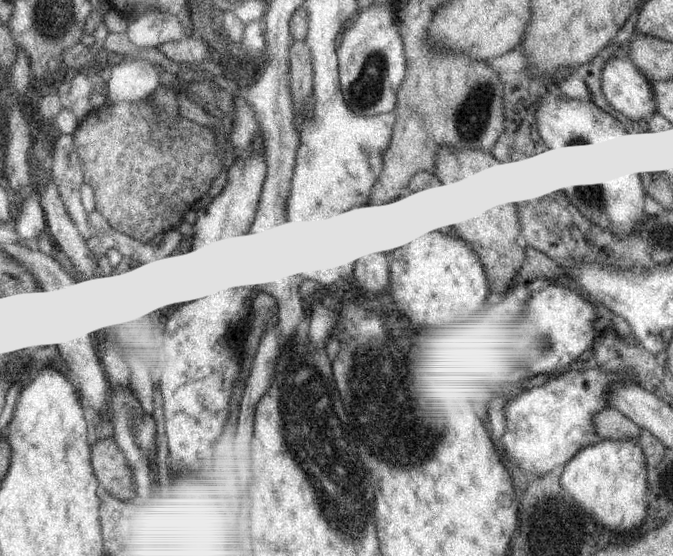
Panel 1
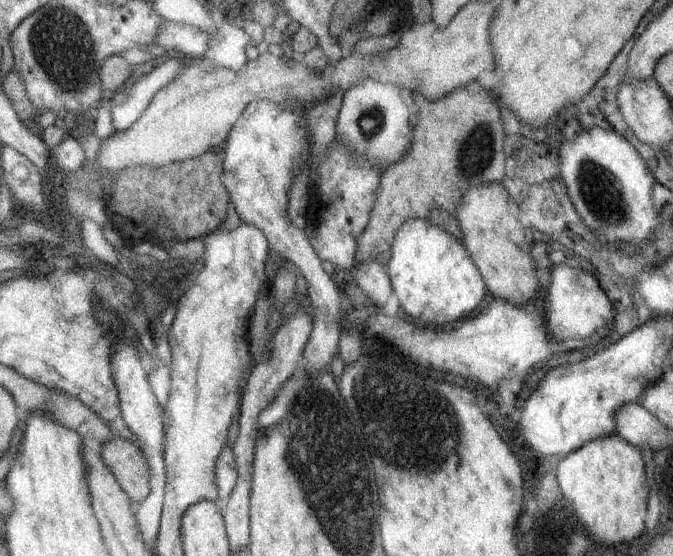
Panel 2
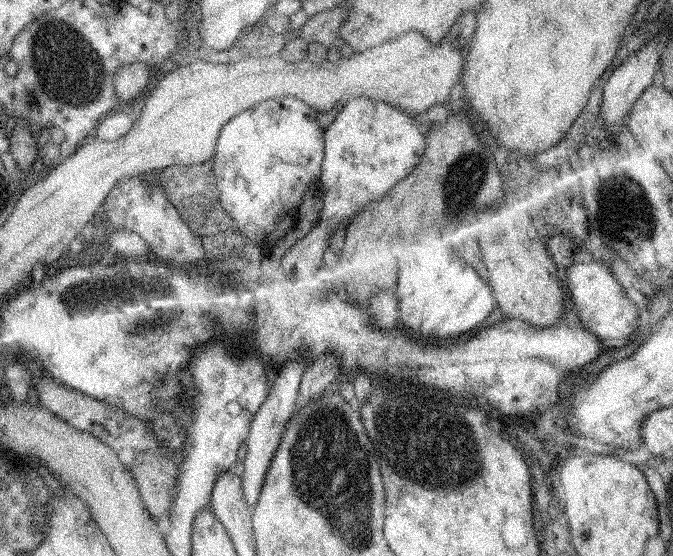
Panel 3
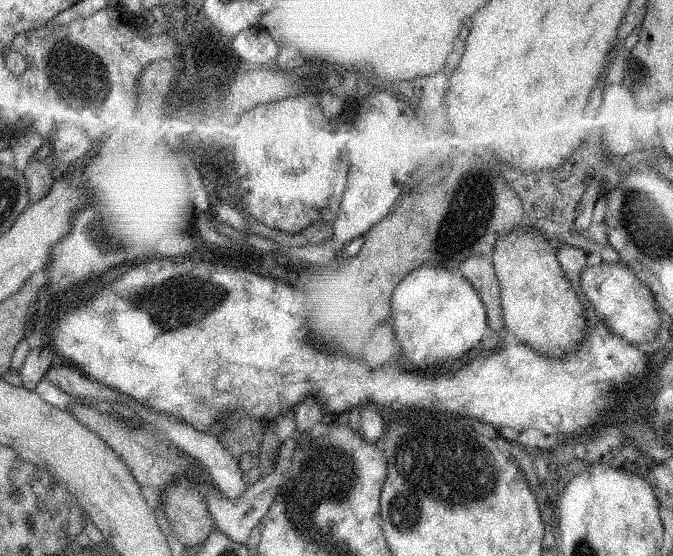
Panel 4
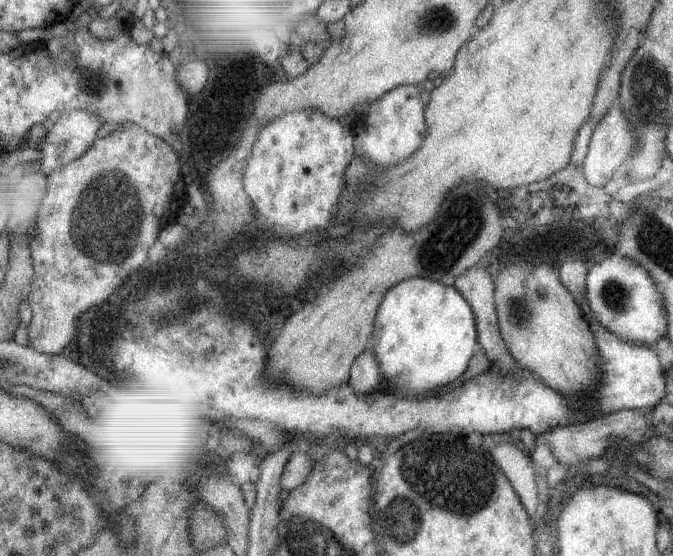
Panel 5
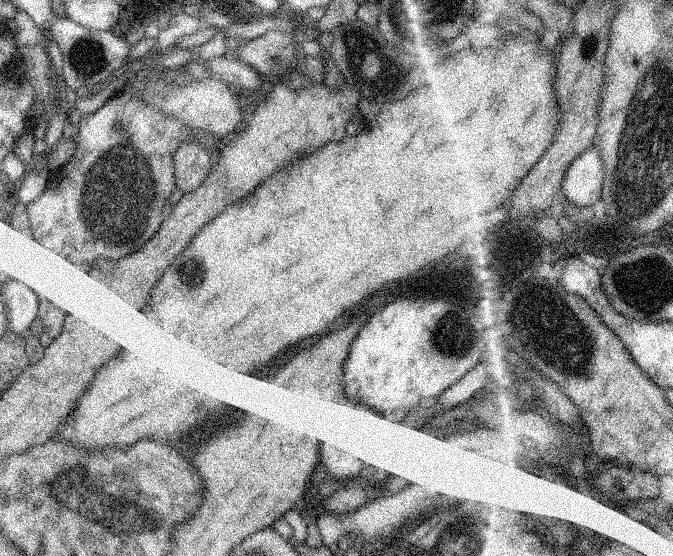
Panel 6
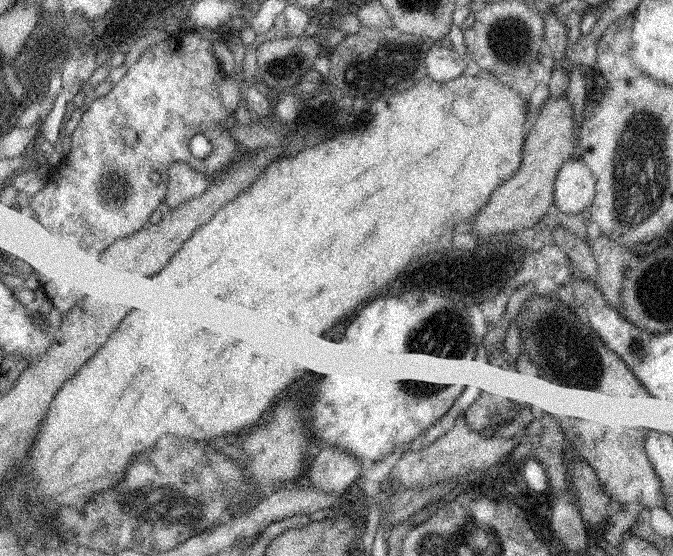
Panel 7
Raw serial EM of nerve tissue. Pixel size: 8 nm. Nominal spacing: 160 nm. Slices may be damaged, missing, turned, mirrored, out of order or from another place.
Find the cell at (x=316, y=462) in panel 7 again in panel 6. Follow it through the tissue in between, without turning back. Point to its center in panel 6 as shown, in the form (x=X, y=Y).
(x=340, y=459)

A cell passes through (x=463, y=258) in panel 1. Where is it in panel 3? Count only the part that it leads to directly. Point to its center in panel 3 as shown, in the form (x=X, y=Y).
(x=439, y=297)

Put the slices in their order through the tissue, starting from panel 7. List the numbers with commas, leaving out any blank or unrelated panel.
7, 6, 5, 4, 3, 2, 1

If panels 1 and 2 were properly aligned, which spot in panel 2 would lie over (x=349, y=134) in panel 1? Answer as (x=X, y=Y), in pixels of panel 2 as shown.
(x=353, y=151)

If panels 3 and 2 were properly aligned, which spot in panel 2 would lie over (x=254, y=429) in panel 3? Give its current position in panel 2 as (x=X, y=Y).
(x=248, y=431)

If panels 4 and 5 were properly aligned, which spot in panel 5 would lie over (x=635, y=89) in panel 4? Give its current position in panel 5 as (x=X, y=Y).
(x=643, y=88)

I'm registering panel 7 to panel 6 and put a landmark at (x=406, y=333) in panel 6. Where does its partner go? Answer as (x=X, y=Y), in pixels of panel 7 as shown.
(x=405, y=320)

